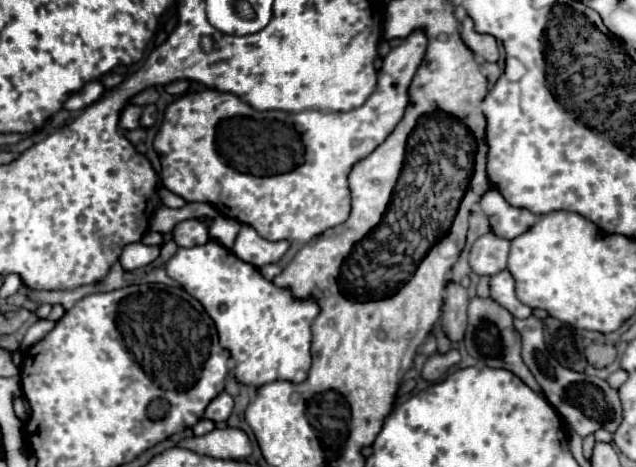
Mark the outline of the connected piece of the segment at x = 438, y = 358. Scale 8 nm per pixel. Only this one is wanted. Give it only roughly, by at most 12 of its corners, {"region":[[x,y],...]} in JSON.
{"region":[[459,351],[433,353],[421,371],[425,381],[437,381],[451,365]]}

